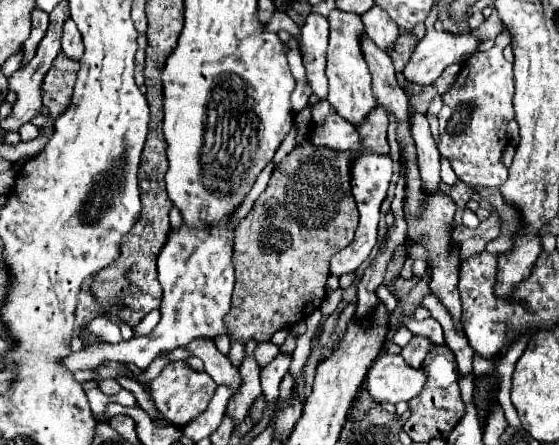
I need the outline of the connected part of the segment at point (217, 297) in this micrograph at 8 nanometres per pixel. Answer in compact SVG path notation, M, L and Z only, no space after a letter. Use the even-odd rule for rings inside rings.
M230 218L214 230L192 230L182 226L176 232L170 232L168 242L164 244L158 256L158 280L164 290L162 298L162 318L158 326L148 336L134 336L128 342L122 340L118 344L96 344L88 350L80 350L70 354L64 360L68 370L94 370L104 360L114 362L132 362L140 370L148 368L148 364L160 354L170 352L174 348L182 348L196 338L210 338L228 334L224 326L224 316L230 310L230 296L234 288L234 268L232 268L232 246L234 232L230 226Z

